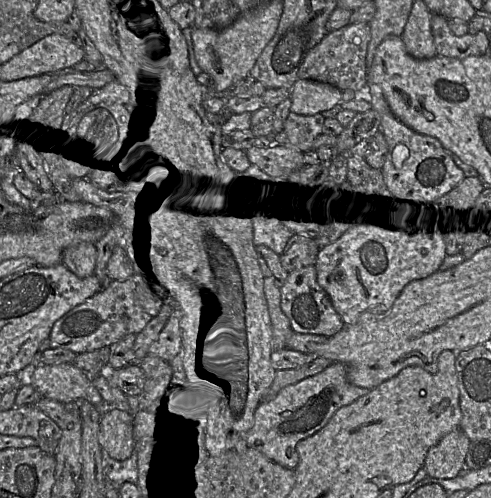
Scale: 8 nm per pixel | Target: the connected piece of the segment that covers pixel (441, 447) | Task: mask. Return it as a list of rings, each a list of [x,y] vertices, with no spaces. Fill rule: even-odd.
[[[457,428],[428,450],[423,467],[429,477],[452,479],[466,469],[465,459],[471,440]]]

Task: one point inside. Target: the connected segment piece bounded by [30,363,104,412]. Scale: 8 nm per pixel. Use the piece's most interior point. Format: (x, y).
(65, 383)

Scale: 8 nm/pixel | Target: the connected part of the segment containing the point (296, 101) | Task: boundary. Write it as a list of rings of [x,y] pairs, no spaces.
[[[297,79],[290,90],[290,97],[290,112],[303,116],[313,116],[344,103],[341,101],[342,90],[316,80]]]

